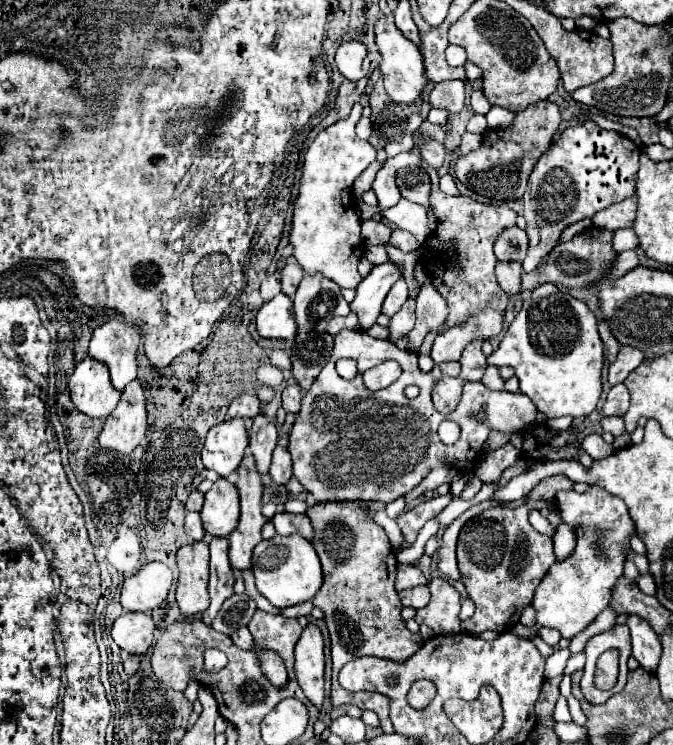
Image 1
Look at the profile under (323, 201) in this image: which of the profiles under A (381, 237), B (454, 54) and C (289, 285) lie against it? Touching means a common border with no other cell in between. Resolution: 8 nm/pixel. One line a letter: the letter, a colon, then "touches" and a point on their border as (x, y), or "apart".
A: touches (361, 235)
B: apart
C: touches (300, 266)

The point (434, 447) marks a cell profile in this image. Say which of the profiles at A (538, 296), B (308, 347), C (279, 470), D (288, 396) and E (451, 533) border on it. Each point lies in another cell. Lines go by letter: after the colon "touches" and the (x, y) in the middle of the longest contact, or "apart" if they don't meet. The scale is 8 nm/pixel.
A: touches (530, 399)
B: touches (323, 366)
C: touches (291, 460)
D: touches (300, 403)
E: apart

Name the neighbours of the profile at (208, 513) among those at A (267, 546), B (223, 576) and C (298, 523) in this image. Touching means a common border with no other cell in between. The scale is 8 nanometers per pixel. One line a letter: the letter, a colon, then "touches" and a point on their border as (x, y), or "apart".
A: apart
B: touches (220, 535)
C: apart

